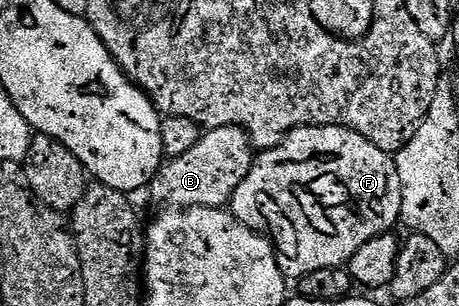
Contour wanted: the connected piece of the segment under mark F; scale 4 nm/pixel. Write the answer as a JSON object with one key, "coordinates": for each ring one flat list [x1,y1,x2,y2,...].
{"coordinates":[[331,124,325,128,299,128,291,132,278,146,263,149,255,157,252,168,235,190,230,203,230,211,233,216,240,219,250,230,259,232,271,240,272,247,276,250,278,266,288,278,299,278,312,273,314,270,345,267,348,260,354,258,354,254,358,254,358,250,362,250,362,246,366,246,366,242,370,242,370,238,378,238,391,233,392,227,397,227,401,223,401,210,402,187,399,182,395,159,389,153,378,150,378,146,374,146,374,142,362,138,362,134,352,132,348,128,340,128,336,124]]}

